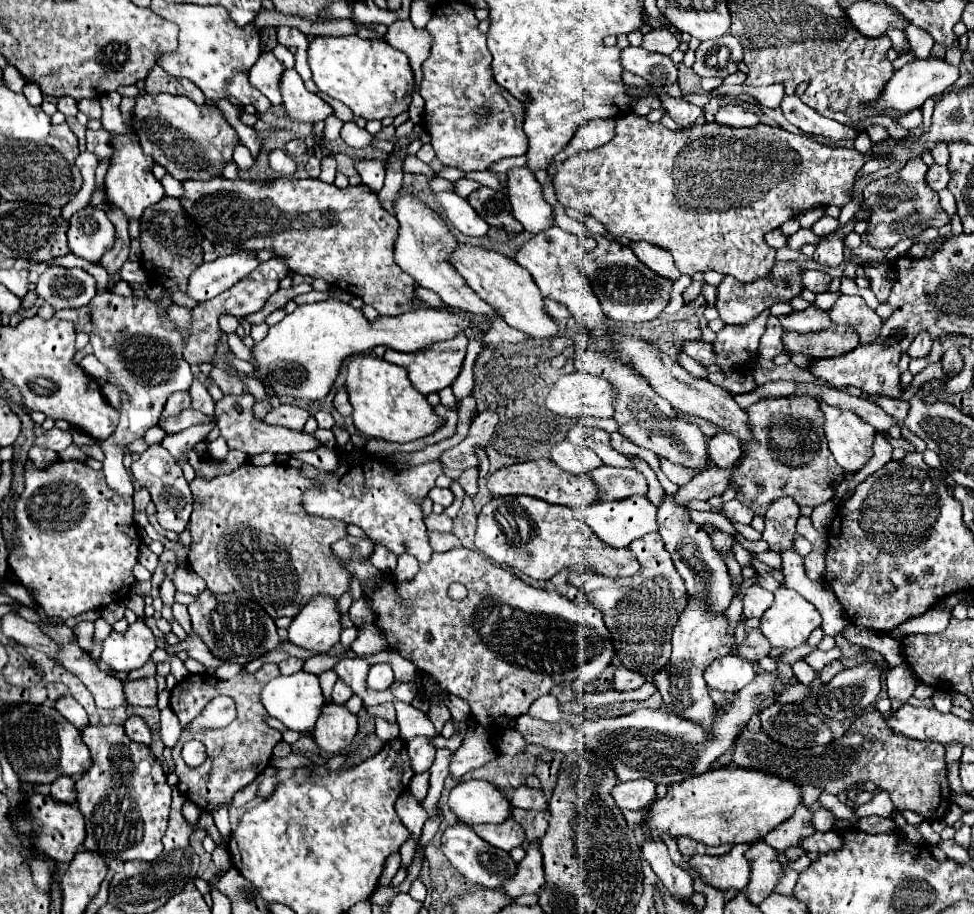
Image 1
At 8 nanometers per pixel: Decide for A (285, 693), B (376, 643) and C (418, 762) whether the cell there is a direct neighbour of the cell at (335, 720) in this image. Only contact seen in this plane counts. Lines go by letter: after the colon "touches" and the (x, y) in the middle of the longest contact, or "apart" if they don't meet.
A: touches (317, 718)
B: apart
C: apart

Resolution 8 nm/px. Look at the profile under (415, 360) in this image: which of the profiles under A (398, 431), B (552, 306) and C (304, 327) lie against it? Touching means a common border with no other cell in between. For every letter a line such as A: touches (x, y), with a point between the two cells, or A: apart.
A: touches (407, 375)
B: apart
C: touches (421, 350)

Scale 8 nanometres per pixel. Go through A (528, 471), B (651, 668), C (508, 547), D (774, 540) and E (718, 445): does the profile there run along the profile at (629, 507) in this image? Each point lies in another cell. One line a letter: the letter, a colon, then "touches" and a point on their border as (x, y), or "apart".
A: touches (586, 506)
B: touches (641, 537)
C: touches (596, 534)
D: apart
E: apart

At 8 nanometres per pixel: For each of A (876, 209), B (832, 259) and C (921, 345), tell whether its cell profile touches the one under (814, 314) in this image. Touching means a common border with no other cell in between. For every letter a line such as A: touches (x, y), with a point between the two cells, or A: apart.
A: apart
B: apart
C: apart

